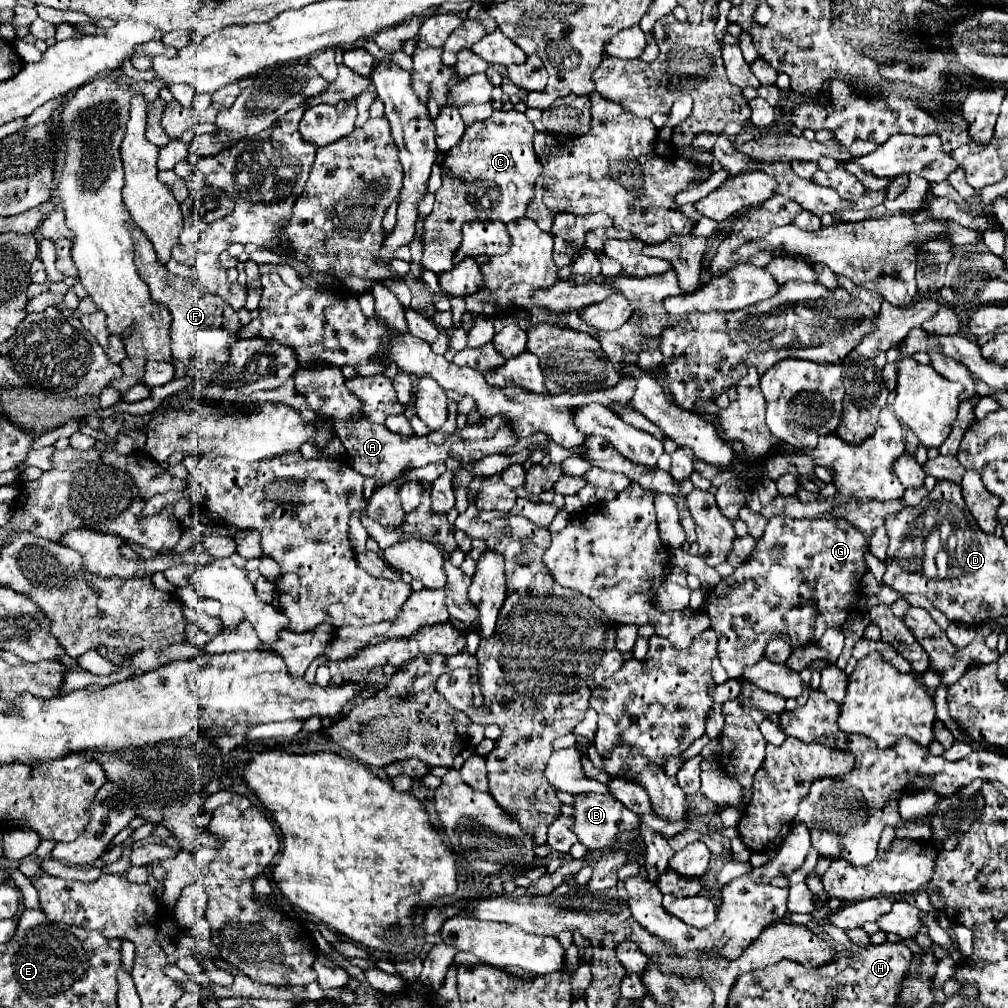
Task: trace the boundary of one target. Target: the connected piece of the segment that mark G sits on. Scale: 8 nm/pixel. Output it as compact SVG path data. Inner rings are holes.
M784 515L772 517L766 525L764 537L754 549L754 555L730 577L724 577L718 587L710 591L704 603L710 615L710 627L718 635L718 655L728 677L740 681L744 667L754 665L764 657L766 641L776 637L776 633L788 633L792 645L806 645L818 641L826 629L842 627L848 613L860 607L862 601L860 581L868 571L864 561L866 549L866 537L846 519L810 521L790 519Z

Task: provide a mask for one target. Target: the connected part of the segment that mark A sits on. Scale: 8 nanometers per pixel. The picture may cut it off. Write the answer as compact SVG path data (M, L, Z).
M326 367L322 371L296 369L294 381L298 391L306 395L310 407L314 407L318 415L332 421L336 435L346 447L346 461L350 467L364 477L374 479L376 485L396 479L406 465L424 467L434 461L446 461L448 457L456 457L460 463L472 463L486 455L500 453L516 443L516 435L510 435L510 431L506 431L506 423L498 423L498 419L484 419L478 425L466 425L464 429L456 429L454 435L442 435L442 431L434 431L428 437L402 437L390 433L386 425L378 425L368 419L368 415L362 411L362 401L346 387L340 367Z

